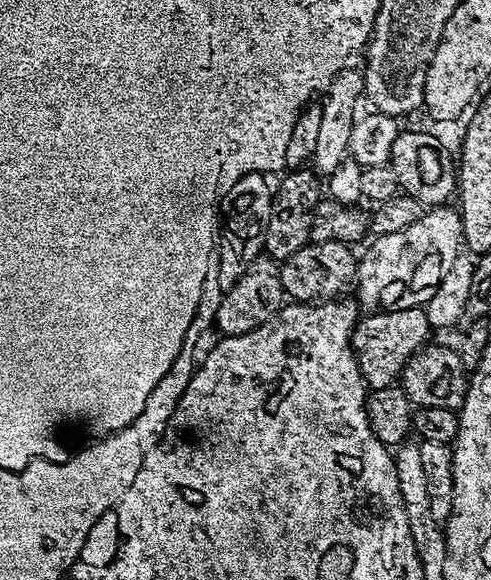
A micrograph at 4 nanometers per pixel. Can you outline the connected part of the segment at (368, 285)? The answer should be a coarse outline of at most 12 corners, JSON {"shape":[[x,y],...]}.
{"shape":[[422,213],[360,257],[367,310],[422,307],[461,253],[461,216]]}

